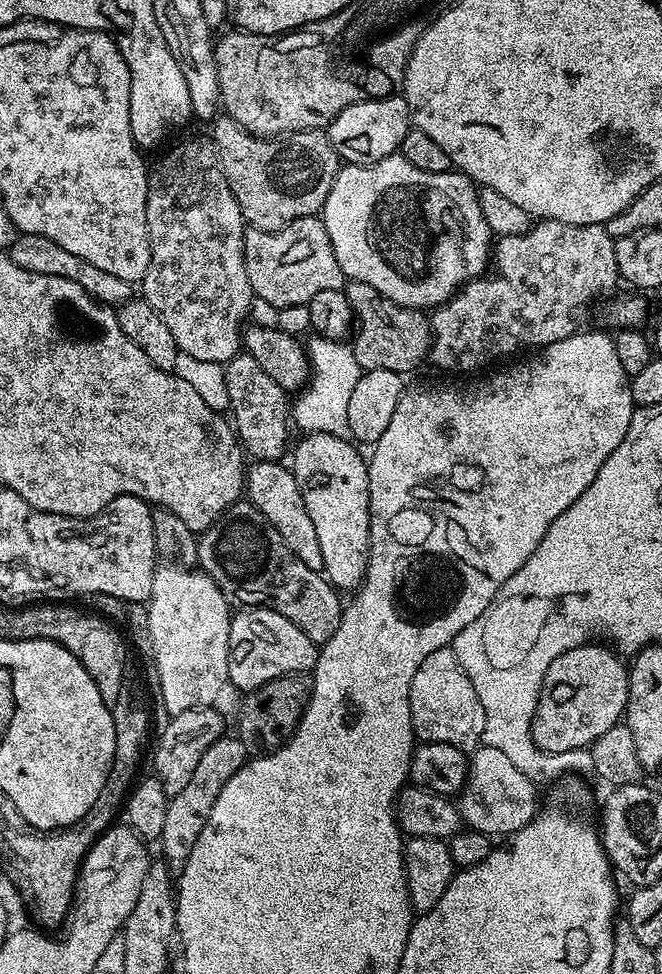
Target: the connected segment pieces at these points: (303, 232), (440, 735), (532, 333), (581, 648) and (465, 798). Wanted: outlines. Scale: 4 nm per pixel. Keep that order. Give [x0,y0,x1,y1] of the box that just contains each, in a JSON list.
[[244,215,346,309],[410,647,486,753],[431,220,620,374],[532,642,629,753],[458,747,538,838]]

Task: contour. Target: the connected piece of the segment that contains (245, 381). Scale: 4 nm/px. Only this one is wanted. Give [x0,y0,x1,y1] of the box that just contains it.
[224,350,290,461]

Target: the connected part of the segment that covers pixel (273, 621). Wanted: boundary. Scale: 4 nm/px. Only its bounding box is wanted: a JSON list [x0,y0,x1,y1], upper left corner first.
[228,608,318,694]

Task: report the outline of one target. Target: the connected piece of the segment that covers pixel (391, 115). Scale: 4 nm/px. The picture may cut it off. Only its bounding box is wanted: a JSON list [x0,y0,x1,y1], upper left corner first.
[326,94,411,164]

